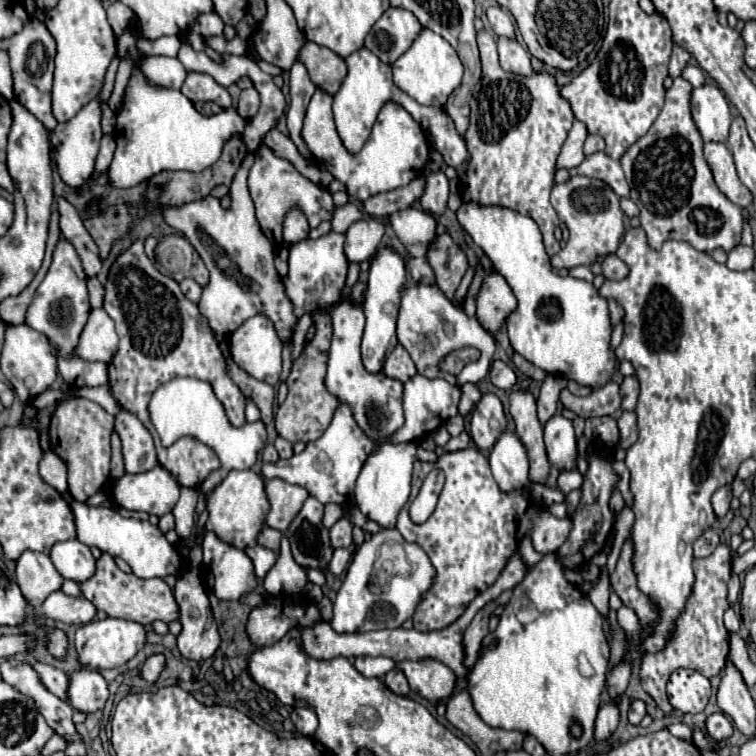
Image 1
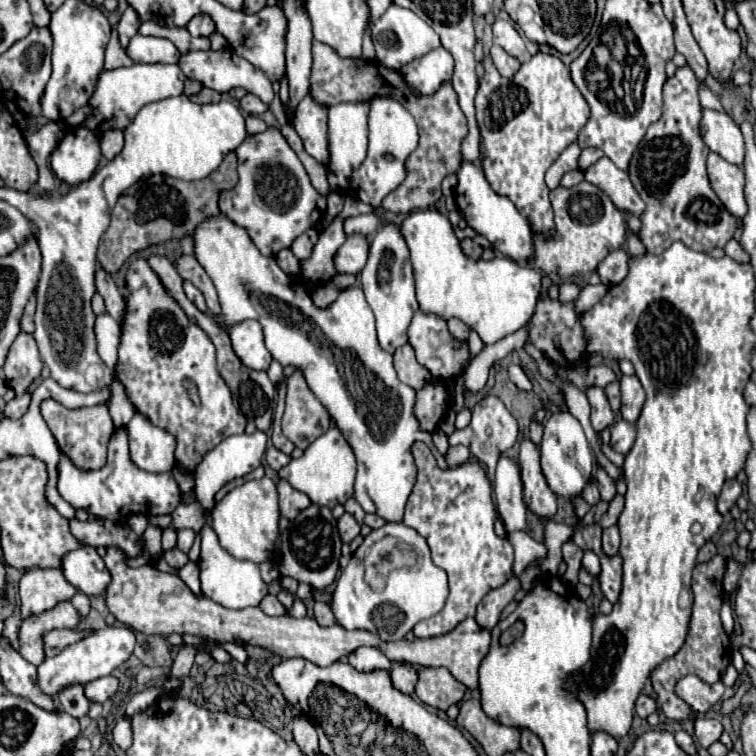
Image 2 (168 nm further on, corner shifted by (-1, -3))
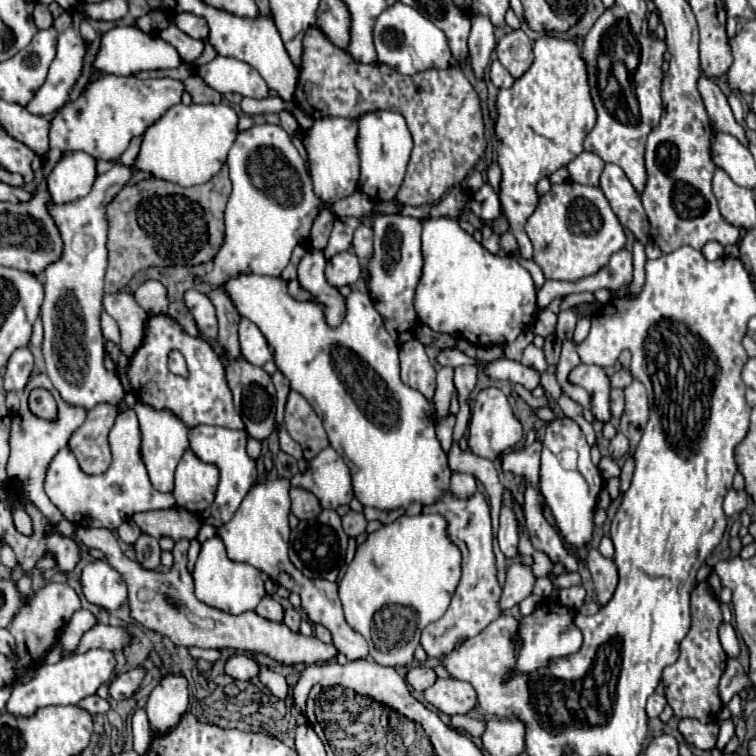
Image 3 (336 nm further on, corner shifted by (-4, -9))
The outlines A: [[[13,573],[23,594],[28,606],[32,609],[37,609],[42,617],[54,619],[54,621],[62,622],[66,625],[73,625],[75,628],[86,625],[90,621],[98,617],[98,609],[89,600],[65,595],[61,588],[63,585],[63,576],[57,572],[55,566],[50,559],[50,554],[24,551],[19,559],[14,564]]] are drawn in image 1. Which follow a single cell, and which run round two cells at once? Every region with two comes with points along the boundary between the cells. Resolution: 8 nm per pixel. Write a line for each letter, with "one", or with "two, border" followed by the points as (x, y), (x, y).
A: two, border (60, 590), (52, 592), (39, 605), (38, 610)

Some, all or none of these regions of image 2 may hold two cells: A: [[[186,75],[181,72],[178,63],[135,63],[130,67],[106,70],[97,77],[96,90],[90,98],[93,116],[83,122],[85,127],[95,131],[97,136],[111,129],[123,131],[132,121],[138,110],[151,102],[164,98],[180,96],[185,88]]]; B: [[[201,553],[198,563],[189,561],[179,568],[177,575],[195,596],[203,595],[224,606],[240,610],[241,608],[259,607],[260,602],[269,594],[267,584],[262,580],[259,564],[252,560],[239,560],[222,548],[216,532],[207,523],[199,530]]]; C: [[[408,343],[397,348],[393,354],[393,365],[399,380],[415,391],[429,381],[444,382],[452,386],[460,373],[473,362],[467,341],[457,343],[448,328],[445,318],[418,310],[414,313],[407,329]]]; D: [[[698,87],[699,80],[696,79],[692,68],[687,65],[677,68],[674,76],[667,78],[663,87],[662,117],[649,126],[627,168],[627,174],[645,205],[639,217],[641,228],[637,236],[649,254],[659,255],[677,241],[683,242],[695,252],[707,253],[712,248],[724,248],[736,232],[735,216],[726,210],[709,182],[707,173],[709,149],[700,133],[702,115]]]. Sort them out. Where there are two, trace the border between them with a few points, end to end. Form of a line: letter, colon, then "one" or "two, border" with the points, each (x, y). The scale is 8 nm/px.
A: one
B: two, border (197, 563), (199, 579), (202, 594)
C: two, border (409, 342), (416, 360), (428, 373), (431, 380)
D: one

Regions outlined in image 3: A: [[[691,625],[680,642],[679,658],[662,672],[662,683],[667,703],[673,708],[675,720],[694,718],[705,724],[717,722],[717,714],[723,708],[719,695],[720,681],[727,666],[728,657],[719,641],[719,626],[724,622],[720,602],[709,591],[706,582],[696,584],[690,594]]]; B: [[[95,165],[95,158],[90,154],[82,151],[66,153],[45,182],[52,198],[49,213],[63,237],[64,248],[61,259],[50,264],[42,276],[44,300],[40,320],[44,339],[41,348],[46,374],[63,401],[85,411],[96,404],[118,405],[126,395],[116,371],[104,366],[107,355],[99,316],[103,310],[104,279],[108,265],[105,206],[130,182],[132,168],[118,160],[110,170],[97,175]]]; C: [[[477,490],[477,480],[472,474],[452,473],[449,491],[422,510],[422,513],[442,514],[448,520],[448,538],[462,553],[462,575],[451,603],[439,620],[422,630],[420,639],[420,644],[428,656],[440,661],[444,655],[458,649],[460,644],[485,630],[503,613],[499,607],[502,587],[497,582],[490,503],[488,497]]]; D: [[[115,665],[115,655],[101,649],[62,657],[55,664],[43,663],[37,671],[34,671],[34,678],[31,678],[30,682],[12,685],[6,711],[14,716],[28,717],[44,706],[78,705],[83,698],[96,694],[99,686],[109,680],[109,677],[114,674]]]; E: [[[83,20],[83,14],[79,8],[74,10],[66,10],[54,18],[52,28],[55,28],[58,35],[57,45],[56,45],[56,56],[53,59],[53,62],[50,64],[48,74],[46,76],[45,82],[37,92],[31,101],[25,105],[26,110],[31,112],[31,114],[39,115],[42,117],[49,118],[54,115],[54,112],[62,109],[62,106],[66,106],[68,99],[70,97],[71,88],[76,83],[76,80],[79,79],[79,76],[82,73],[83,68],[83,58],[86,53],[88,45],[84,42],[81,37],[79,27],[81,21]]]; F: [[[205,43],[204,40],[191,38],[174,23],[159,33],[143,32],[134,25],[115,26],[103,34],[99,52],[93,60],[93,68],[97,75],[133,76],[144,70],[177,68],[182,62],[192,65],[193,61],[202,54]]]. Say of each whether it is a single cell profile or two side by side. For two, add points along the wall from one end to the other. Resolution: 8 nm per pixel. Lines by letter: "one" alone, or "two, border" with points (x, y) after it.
A: one
B: two, border (97, 175), (86, 195), (66, 203), (52, 202)
C: two, border (449, 490), (452, 495), (458, 498), (470, 497), (476, 490)
D: one
E: one
F: two, border (158, 33), (178, 53), (182, 61)

